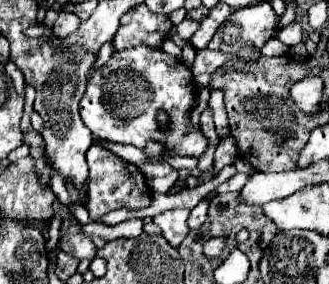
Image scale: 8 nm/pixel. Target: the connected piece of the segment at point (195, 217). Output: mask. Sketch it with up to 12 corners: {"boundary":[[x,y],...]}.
{"boundary":[[206,199],[192,209],[187,221],[197,230],[206,221]]}

